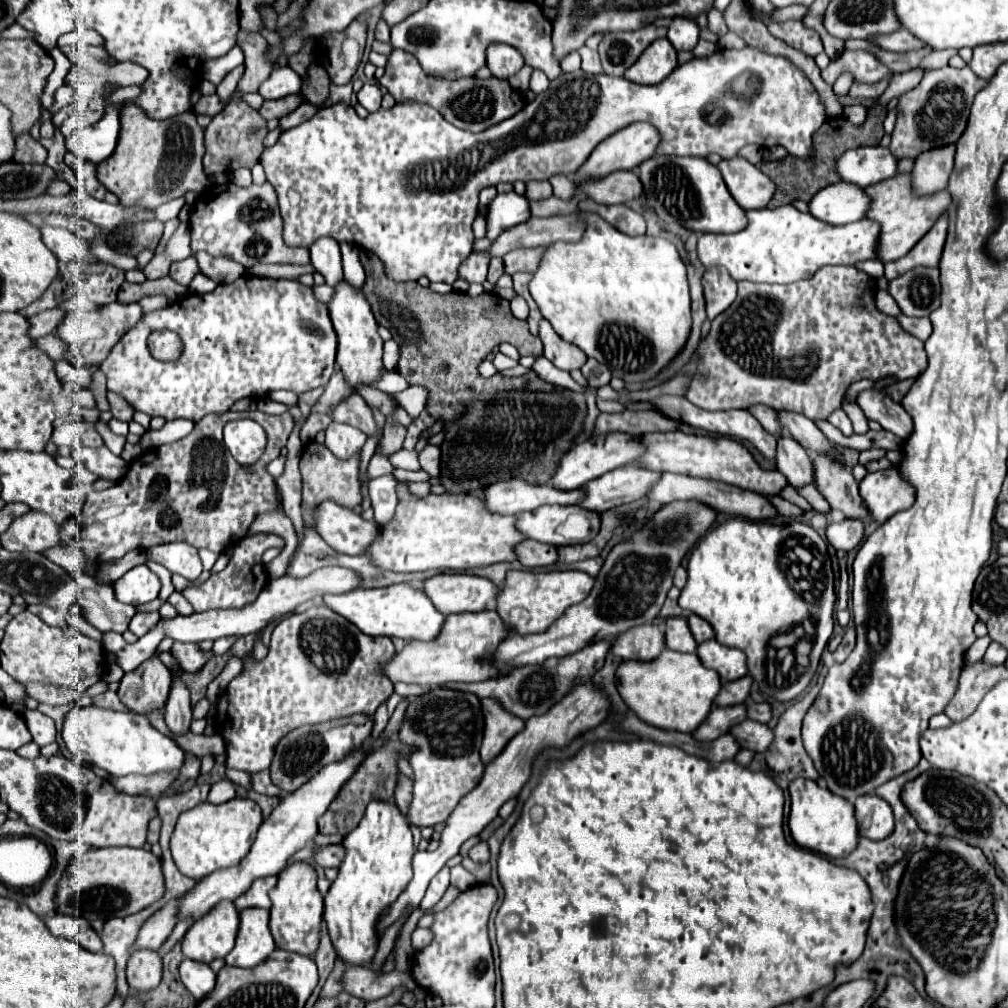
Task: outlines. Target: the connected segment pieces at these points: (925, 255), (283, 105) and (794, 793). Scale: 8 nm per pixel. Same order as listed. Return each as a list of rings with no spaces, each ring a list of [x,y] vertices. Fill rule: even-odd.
[[[943,212],[935,222],[935,226],[909,250],[905,258],[897,262],[885,262],[885,278],[893,280],[905,274],[907,270],[911,270],[913,266],[937,266],[947,238],[947,226],[949,226],[949,218],[947,212]]]
[[[293,94],[293,96],[285,96],[279,100],[265,100],[263,106],[259,108],[259,114],[265,120],[273,120],[273,118],[283,118],[289,112],[293,112],[297,106],[301,104],[301,94]]]
[[[795,778],[789,784],[789,792],[791,792],[791,814],[789,814],[791,836],[801,848],[819,852],[829,858],[845,858],[857,848],[859,828],[853,804],[849,800],[831,794],[827,788],[821,788],[817,782],[805,778]]]

